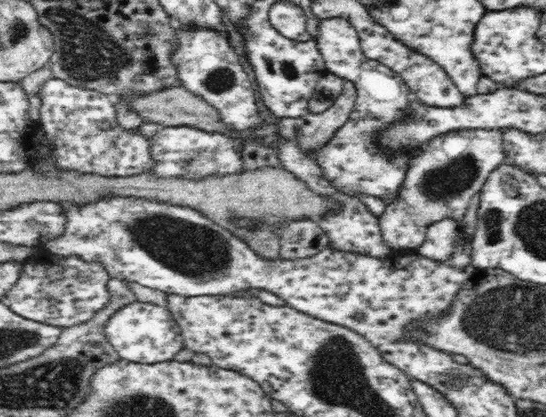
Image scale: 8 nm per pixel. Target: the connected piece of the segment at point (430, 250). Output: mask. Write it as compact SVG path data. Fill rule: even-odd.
M445 219L435 224L429 225L426 238L422 246L415 252L433 261L443 262L449 260L453 254L456 241L463 237L463 224L461 221Z

